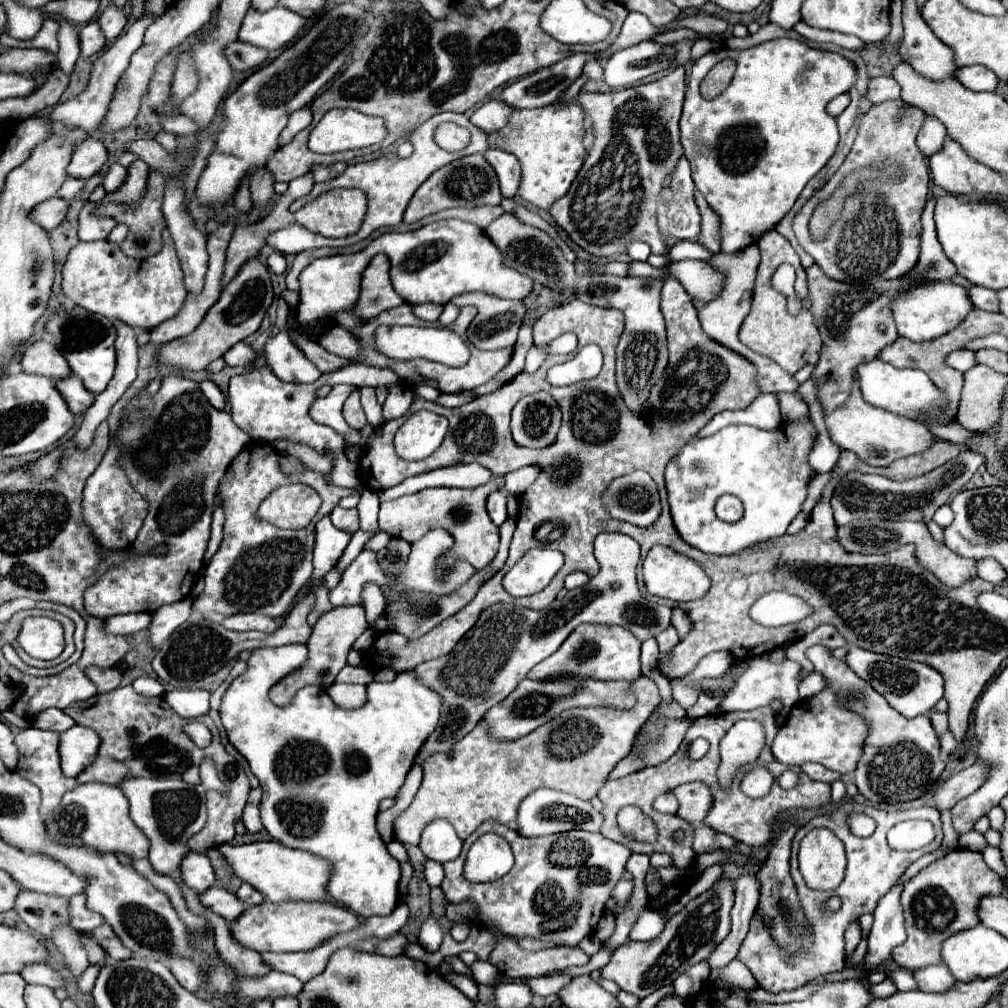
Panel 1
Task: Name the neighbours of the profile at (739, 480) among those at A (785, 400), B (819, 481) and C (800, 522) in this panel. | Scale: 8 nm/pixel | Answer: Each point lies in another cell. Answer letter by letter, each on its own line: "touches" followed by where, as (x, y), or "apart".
A: touches (794, 423)
B: touches (806, 492)
C: touches (791, 521)

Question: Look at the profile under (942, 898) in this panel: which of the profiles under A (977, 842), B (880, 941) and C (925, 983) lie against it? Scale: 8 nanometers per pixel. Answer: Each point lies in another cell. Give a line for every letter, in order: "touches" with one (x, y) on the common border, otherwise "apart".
A: touches (968, 850)
B: touches (904, 921)
C: touches (925, 965)

